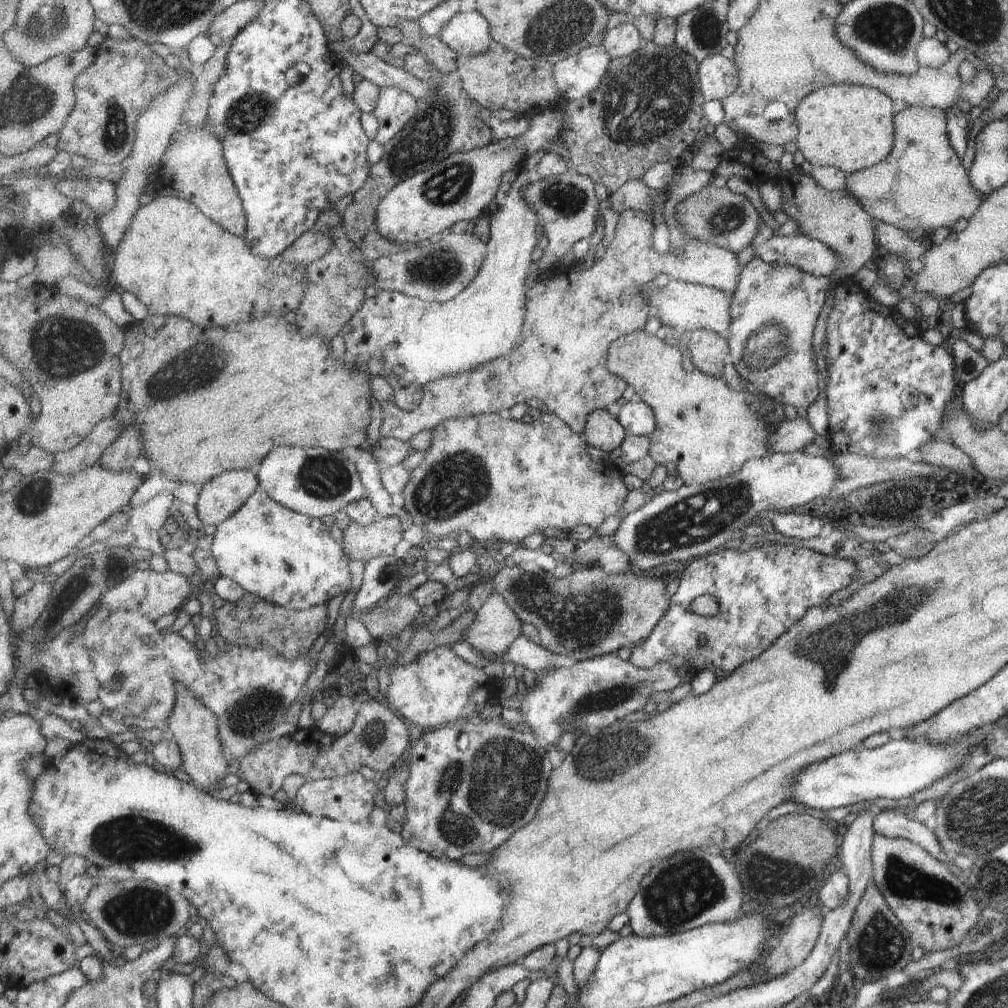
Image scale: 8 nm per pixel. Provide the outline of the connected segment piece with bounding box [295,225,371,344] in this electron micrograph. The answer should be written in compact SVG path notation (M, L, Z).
M340 225L331 230L335 233L332 252L319 261L306 265L306 277L310 286L296 313L295 323L306 337L321 336L327 344L334 336L341 334L343 327L361 310L368 299L365 288L369 284L367 280L371 272L362 251L346 236L344 228Z

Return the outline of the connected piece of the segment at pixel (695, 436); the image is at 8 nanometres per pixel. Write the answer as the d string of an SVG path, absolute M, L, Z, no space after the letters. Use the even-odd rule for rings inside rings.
M637 331L627 336L621 336L619 340L615 340L615 342L611 344L608 354L608 369L615 374L615 376L623 378L628 385L632 385L641 400L649 404L649 406L653 408L653 412L656 414L657 428L655 428L655 432L650 436L651 458L653 458L657 464L662 465L672 462L676 466L676 470L684 481L684 484L699 485L713 480L719 480L739 472L740 468L743 467L744 463L749 459L757 459L767 456L766 443L768 442L771 433L784 421L784 416L783 410L781 410L782 404L777 404L775 400L771 400L768 396L762 395L761 393L751 394L751 392L747 392L745 389L731 390L723 378L707 376L705 373L699 372L696 368L690 372L685 370L685 368L683 368L683 355L686 353L687 351L684 350L684 348L679 348L670 341L670 337L666 332L650 336L647 332Z

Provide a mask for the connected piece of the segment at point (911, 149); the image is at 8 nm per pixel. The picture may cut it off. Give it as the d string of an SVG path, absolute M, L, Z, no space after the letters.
M908 106L905 110L897 112L893 116L892 126L894 127L894 138L892 143L891 151L889 155L879 163L858 171L855 173L850 173L846 176L846 190L859 202L861 208L864 212L867 212L868 216L871 216L875 221L880 221L890 226L902 229L903 231L923 231L923 232L933 232L937 228L946 228L949 230L954 223L958 222L960 219L969 219L976 212L978 207L981 207L982 200L985 195L977 193L968 182L968 177L966 176L964 169L961 164L961 160L955 155L952 147L948 142L948 135L946 132L946 115L945 111L938 109L923 109L915 106Z

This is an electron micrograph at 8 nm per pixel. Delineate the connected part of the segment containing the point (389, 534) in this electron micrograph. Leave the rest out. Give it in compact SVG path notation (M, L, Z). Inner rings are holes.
M379 517L375 524L351 523L343 531L342 546L351 560L366 562L378 556L400 554L403 524L399 518Z

